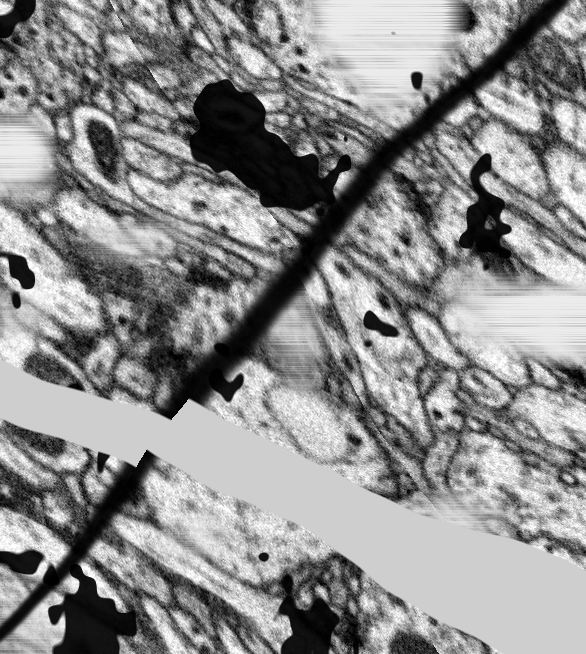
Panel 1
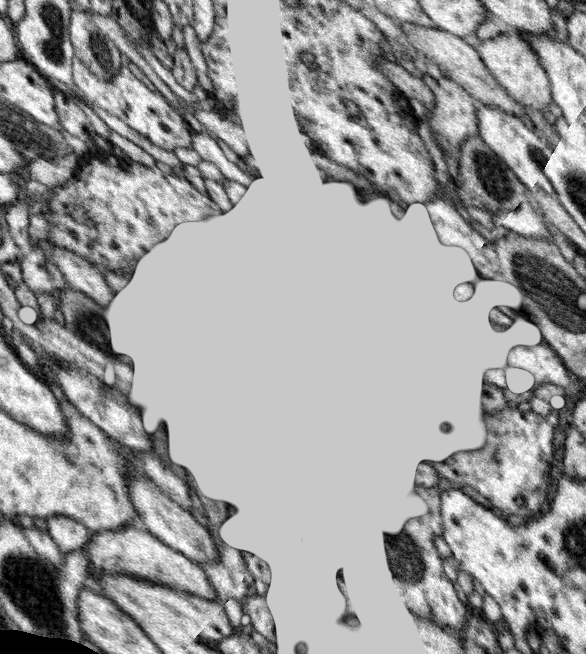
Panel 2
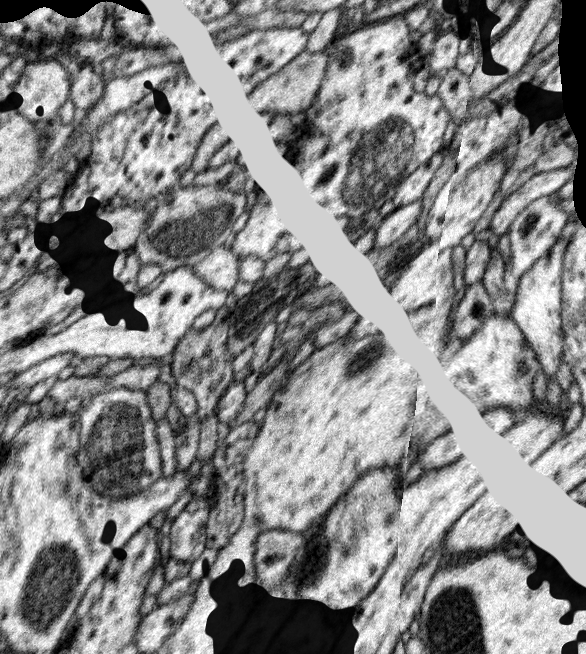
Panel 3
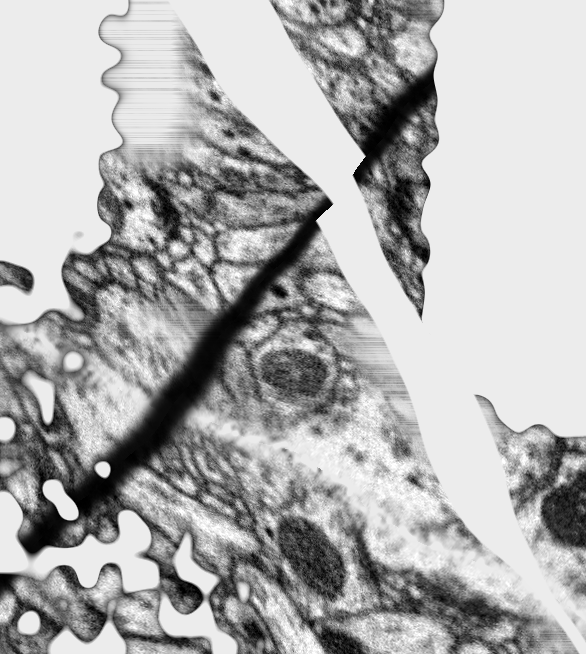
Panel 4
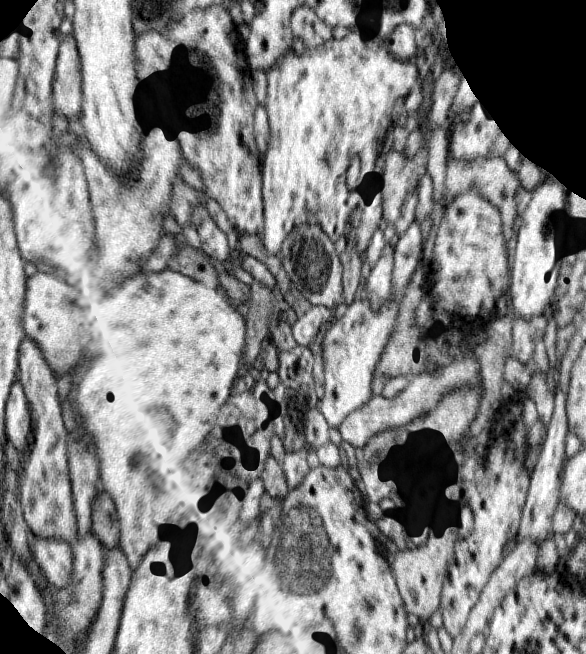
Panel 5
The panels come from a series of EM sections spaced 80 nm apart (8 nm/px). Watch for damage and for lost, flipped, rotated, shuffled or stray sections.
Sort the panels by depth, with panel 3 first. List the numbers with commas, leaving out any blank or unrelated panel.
3, 5, 4, 1, 2

